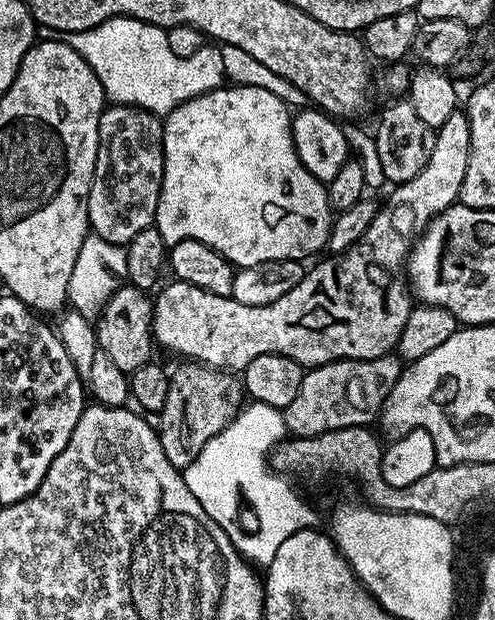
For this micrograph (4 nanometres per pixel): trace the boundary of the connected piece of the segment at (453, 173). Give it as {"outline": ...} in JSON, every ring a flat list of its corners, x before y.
{"outline":[[457,112,446,119,446,124,442,124,436,130,436,139,434,140,434,156,426,160,426,168,414,176,414,180,406,180,391,187,392,195,385,200,384,204,377,209,373,222,362,237,354,245,339,256,328,256,325,262,320,262,316,267,309,269,304,275,304,279,298,284,298,288,290,288,282,300,274,300,274,304,265,306,247,306,238,304,238,300,223,298,214,292,206,292,194,284,186,284,175,280,169,281,169,286,161,285,159,287,160,295,155,295,152,303,152,337,157,347,165,346,168,350,173,350,176,354,181,354,181,359,202,362,205,366,215,366,218,370,229,372,242,372,254,360,254,356,263,354,281,354,290,360,294,360,300,366,311,368,314,366,324,366,327,362,337,362,338,360,374,360,384,354,393,353,398,344,398,336,402,336,402,328,406,328,406,320,410,316,414,305,413,295,410,293,410,287,403,277,402,271,405,269,408,261,408,253,411,252,413,244,417,238,424,233,424,229,432,223,432,220,441,214,446,208,457,205,462,188,462,180,466,180,466,164,470,160,470,126,468,124,468,115,464,112]]}

